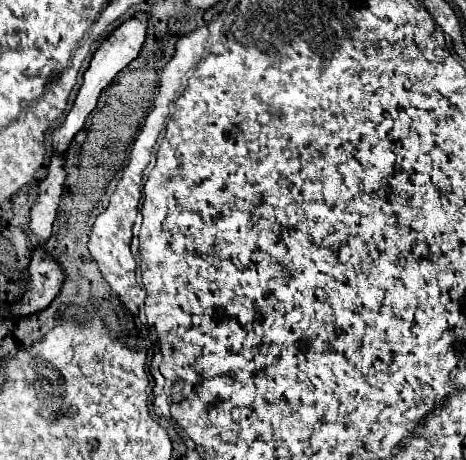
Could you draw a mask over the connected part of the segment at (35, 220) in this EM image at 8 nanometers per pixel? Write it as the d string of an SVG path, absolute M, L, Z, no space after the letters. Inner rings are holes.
M53 155L47 167L47 177L39 183L39 195L31 207L29 215L29 231L45 243L51 235L51 227L55 221L55 213L59 207L61 191L63 191L65 171L63 171L63 157Z

